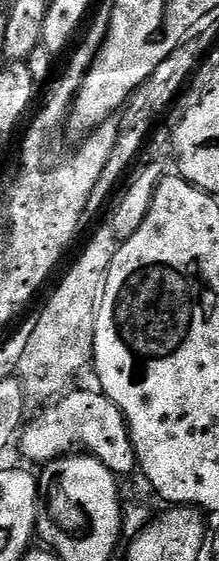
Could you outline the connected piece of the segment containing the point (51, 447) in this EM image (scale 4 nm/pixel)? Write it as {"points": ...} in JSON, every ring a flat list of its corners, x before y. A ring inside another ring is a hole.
{"points":[[75,389,67,391,57,399,51,400,49,404,35,412,39,413,34,418,31,416,25,422,20,433,23,455,28,460,35,461,35,466,41,467,48,461,73,454,76,447,81,447,91,457,100,459,100,463,104,463,104,467,111,469,115,475,135,472,134,444,120,407,116,407,116,403,108,400,106,394,101,391,95,393,90,389,78,389,75,393,74,391]]}

